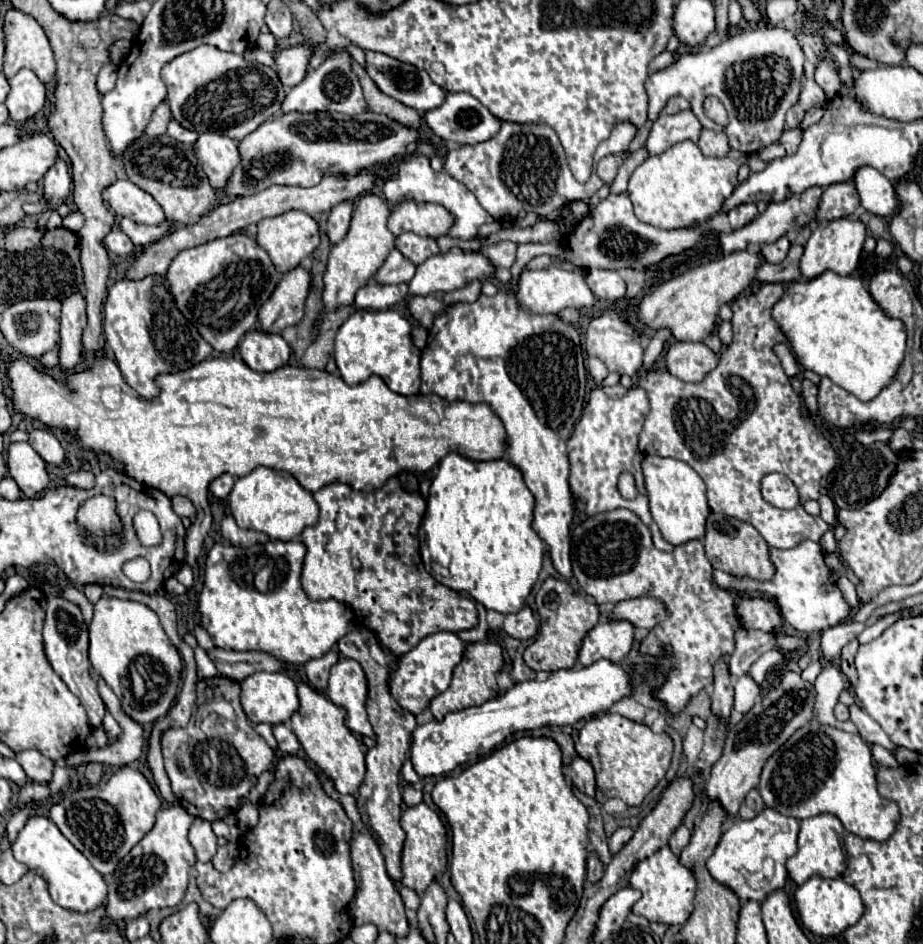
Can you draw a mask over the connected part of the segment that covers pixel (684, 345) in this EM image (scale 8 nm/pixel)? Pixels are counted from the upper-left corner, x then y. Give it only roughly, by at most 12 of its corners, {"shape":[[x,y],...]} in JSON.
{"shape":[[673,342],[667,370],[701,382],[717,364],[703,342]]}

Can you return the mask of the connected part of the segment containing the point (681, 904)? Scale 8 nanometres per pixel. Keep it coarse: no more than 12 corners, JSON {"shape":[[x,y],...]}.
{"shape":[[663,846],[641,860],[629,886],[633,914],[683,924],[695,878]]}

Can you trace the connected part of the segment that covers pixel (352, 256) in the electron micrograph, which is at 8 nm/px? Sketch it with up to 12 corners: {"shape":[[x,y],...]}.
{"shape":[[363,194],[329,252],[325,312],[353,304],[395,236],[389,204]]}

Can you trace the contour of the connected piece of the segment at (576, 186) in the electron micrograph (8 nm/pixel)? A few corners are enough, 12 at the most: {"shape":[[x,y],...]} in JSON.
{"shape":[[503,122],[443,170],[499,222],[591,198],[555,130]]}

